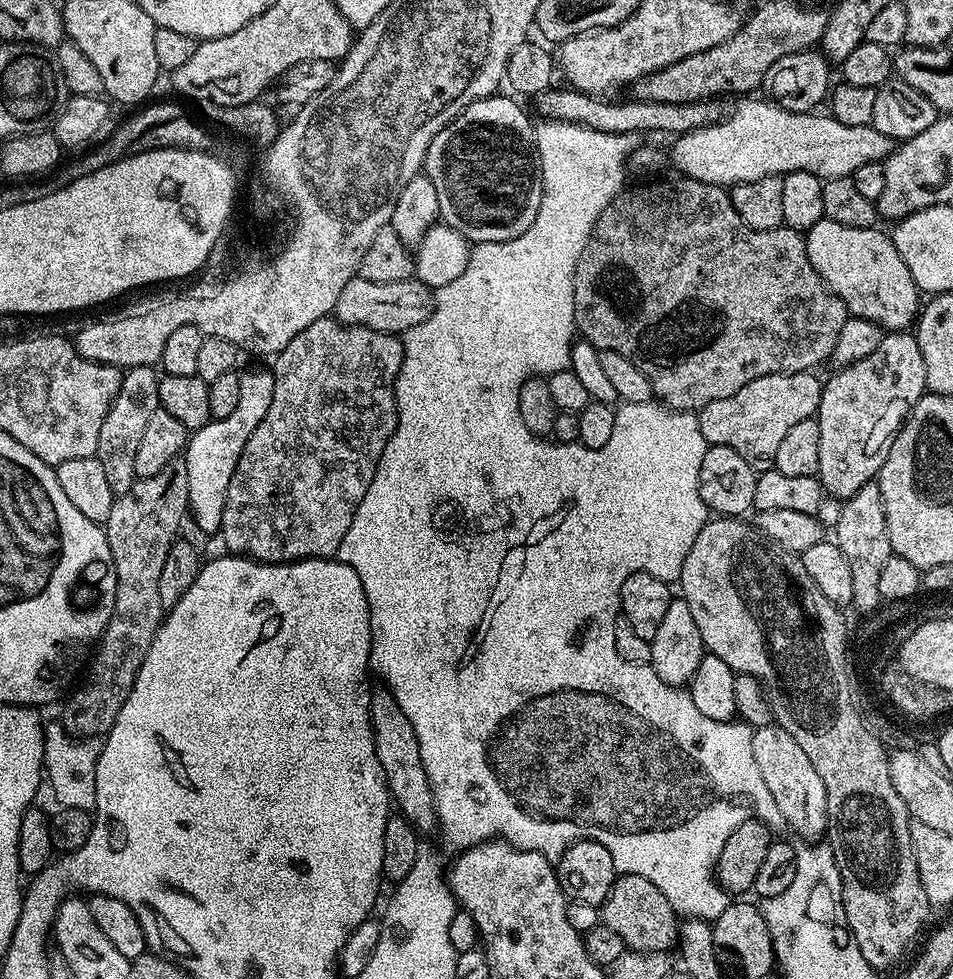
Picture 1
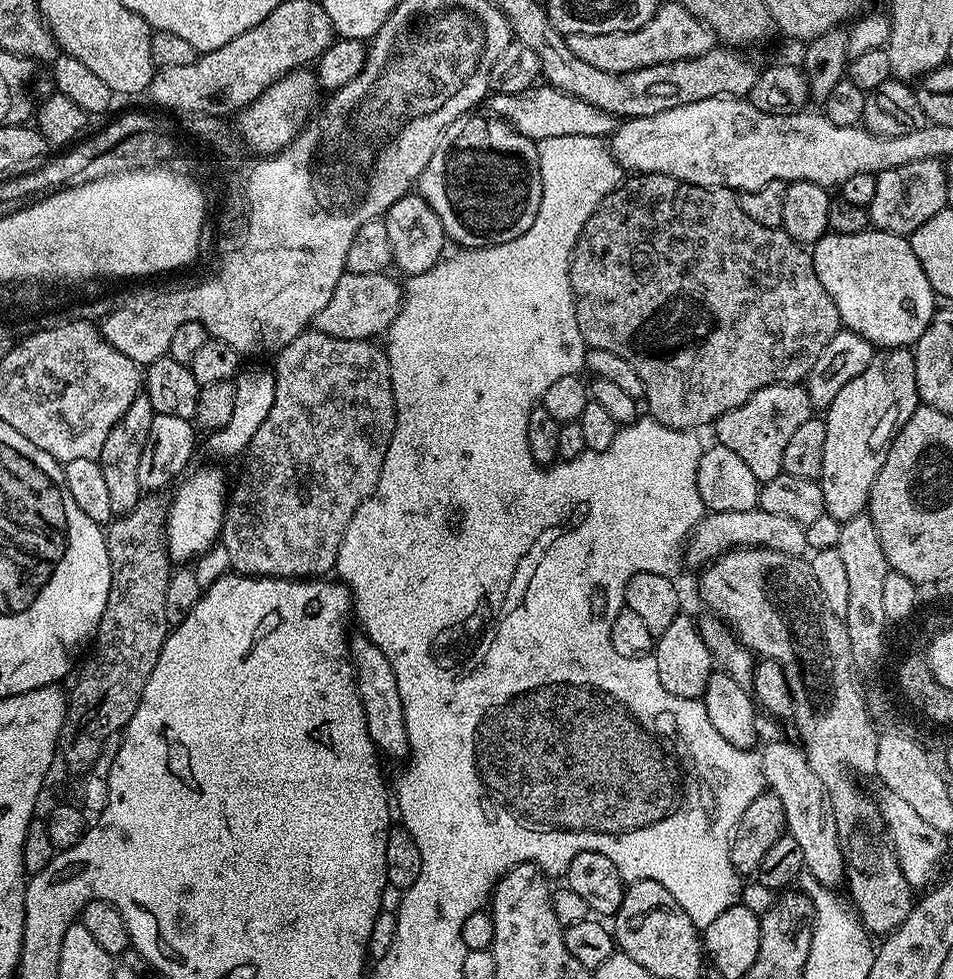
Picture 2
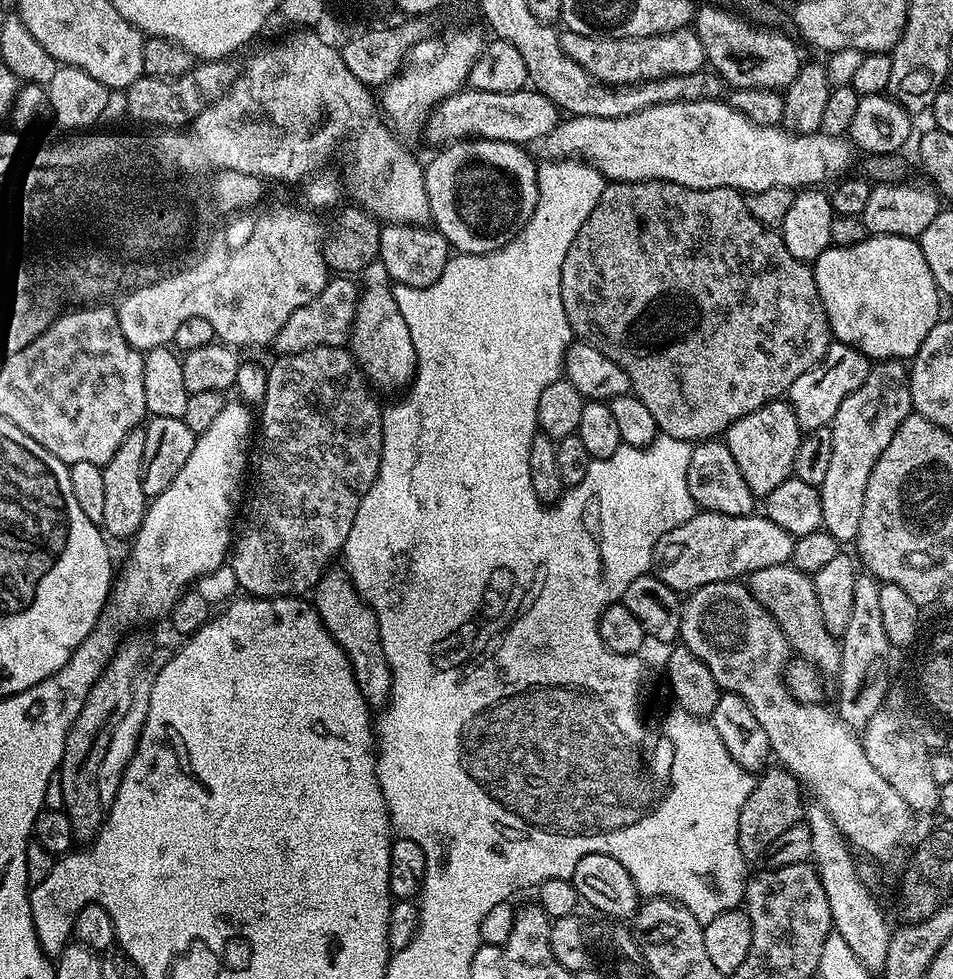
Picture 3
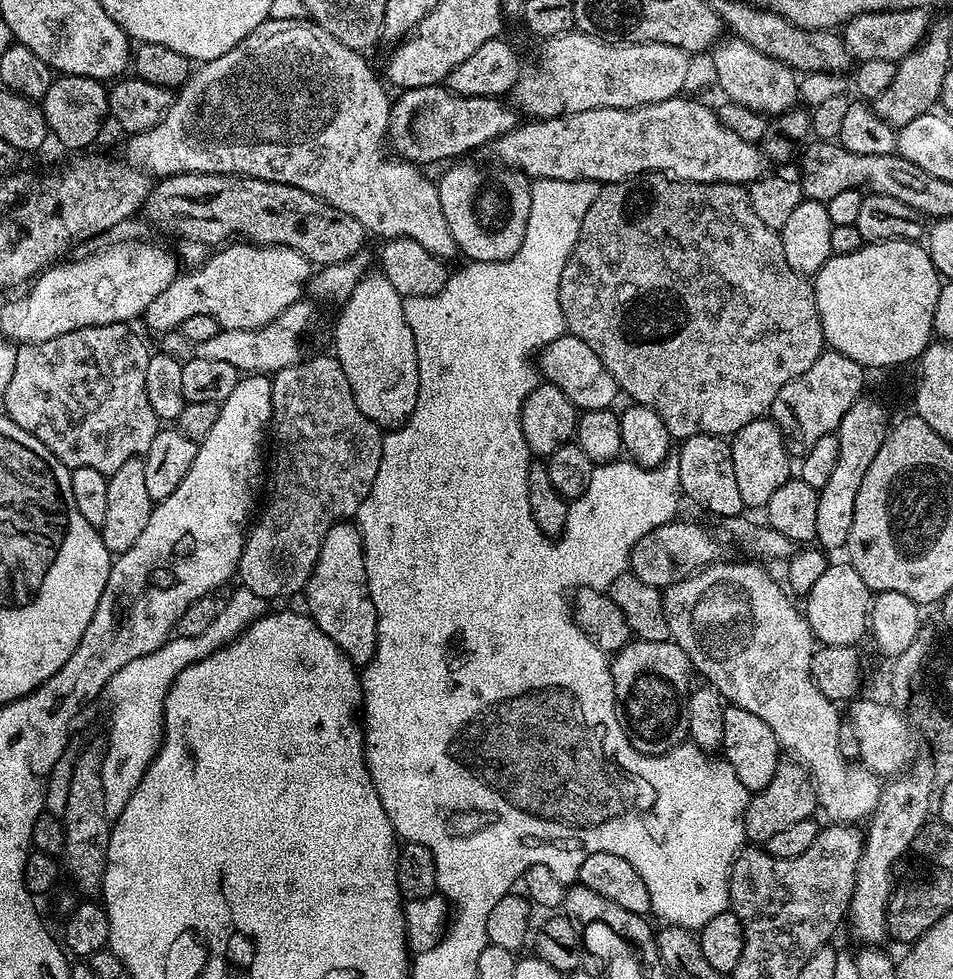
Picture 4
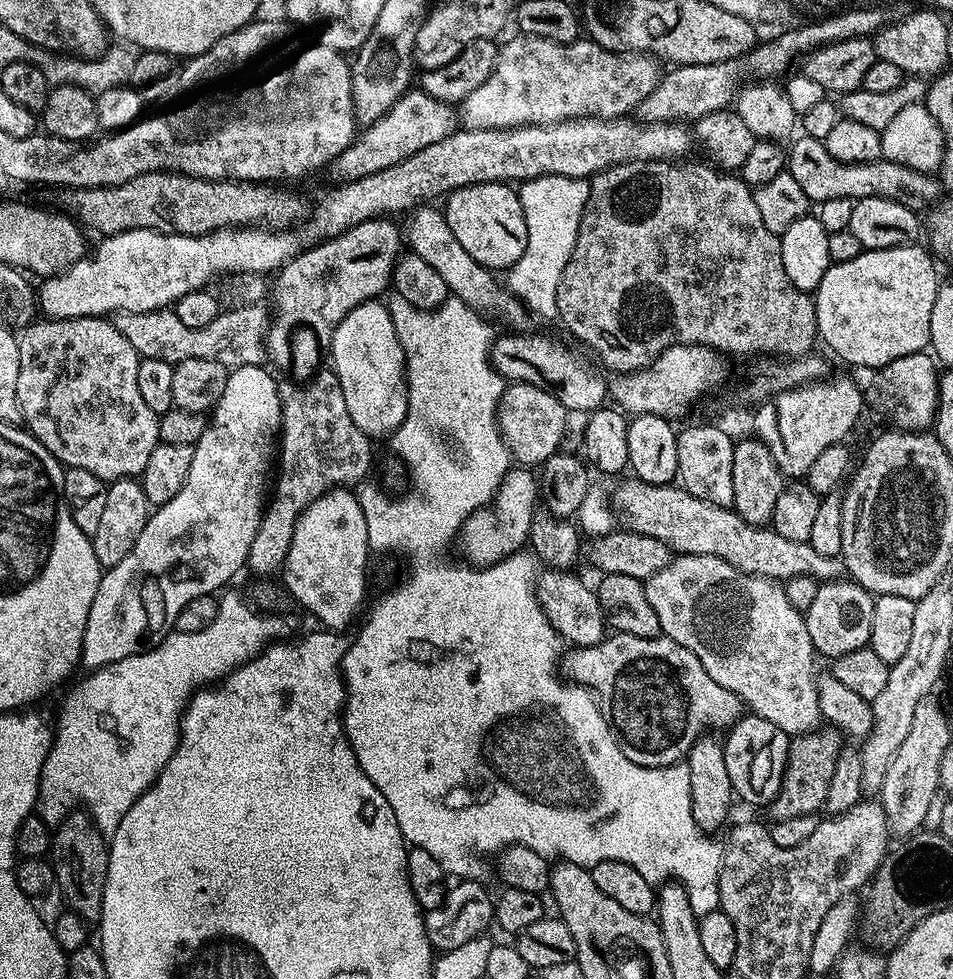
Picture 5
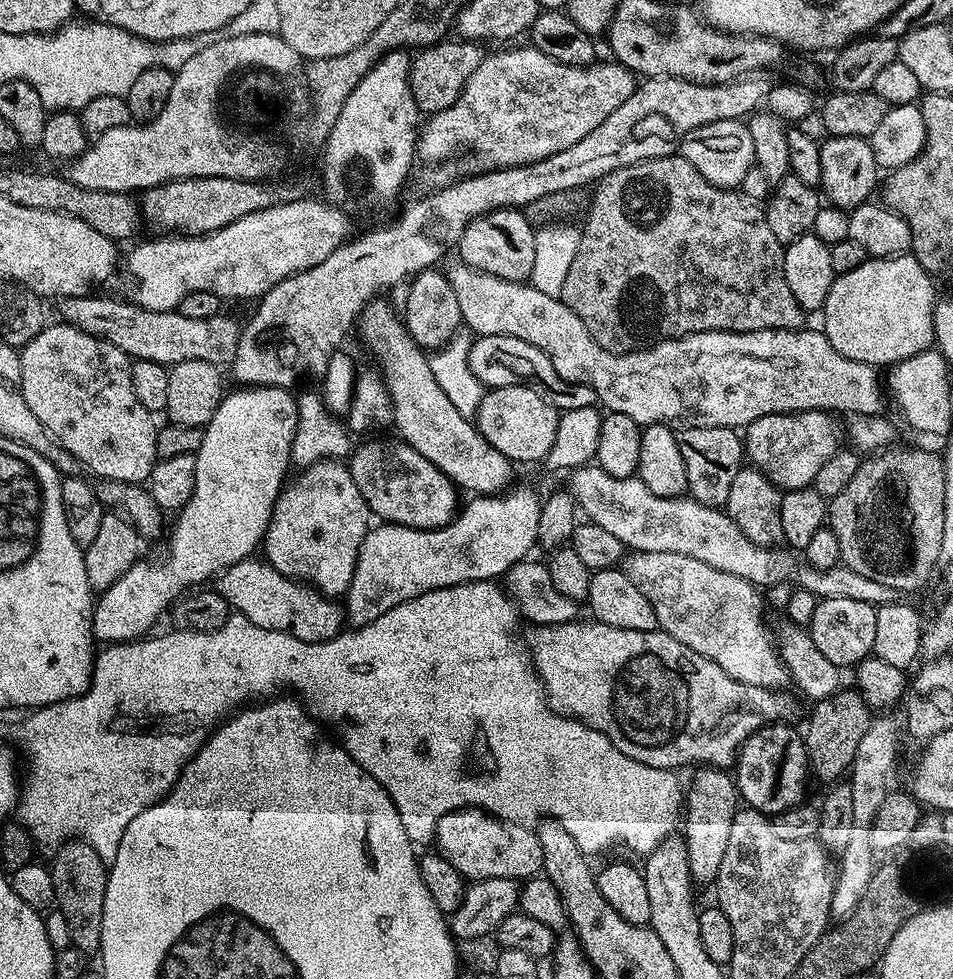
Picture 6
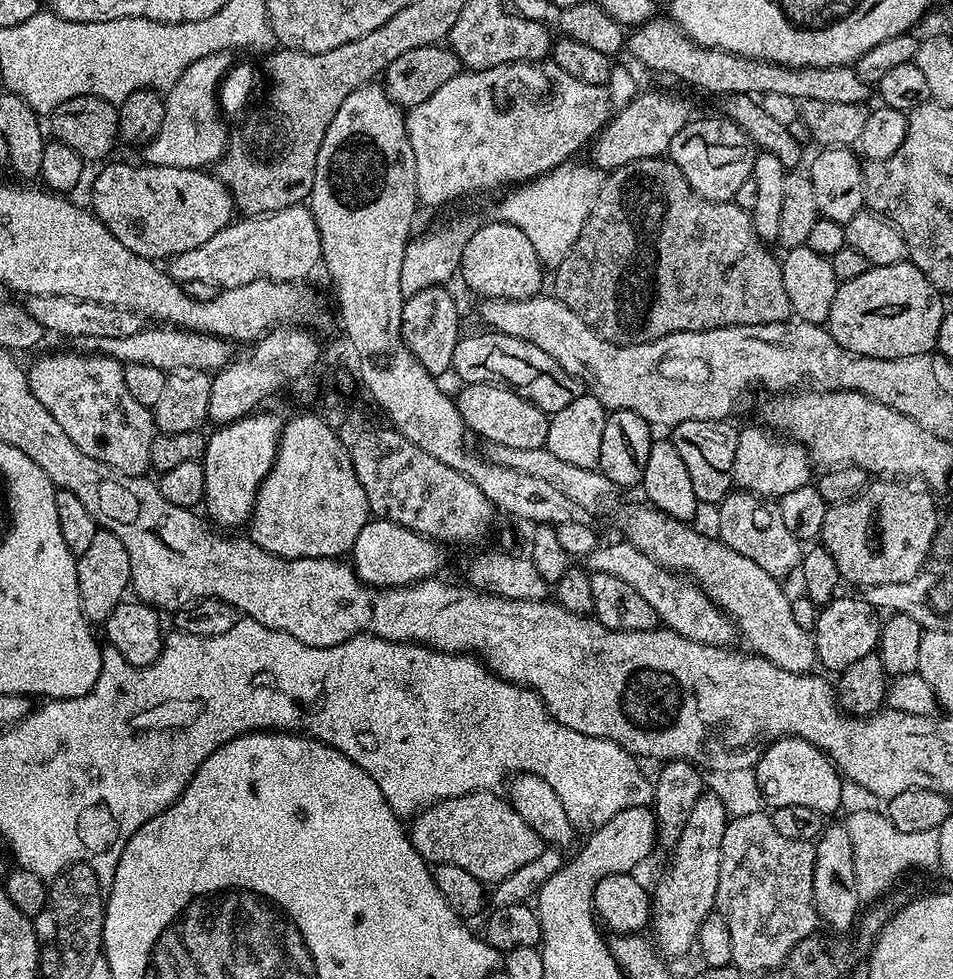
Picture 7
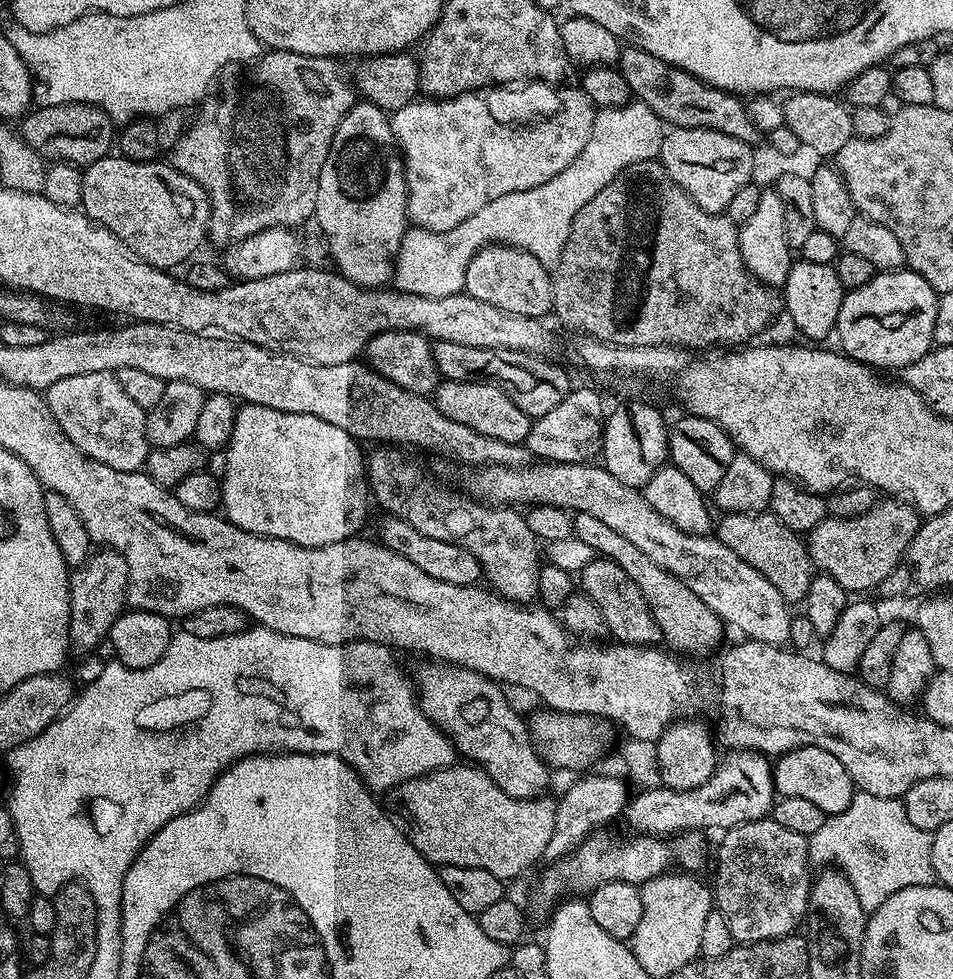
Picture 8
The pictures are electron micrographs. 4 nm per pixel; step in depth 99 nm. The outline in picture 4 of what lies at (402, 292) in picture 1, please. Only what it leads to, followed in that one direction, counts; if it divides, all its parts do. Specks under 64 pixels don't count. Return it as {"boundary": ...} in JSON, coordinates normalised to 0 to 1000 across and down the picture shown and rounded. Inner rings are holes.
{"boundary":[[[316,304],[305,311],[292,325],[288,325],[278,335],[262,337],[234,336],[217,349],[204,352],[204,363],[208,366],[221,366],[228,370],[241,370],[254,382],[289,382],[300,374],[312,371],[316,367],[315,346],[323,339],[332,319],[322,305]]]}

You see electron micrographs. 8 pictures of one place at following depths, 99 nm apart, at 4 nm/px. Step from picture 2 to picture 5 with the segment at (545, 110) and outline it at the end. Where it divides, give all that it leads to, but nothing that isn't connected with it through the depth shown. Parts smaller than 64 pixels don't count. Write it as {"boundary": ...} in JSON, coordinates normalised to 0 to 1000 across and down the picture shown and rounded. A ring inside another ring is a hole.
{"boundary":[[[430,92],[410,109],[400,123],[393,124],[393,127],[387,131],[390,132],[384,136],[381,134],[370,144],[369,150],[361,154],[352,164],[350,173],[353,172],[353,180],[357,186],[368,186],[388,178],[397,178],[399,174],[418,170],[434,157],[447,153],[447,149],[455,149],[458,145],[464,145],[466,141],[480,134],[481,114],[475,107],[460,104],[460,100],[451,100],[451,96],[447,96],[444,92]]]}

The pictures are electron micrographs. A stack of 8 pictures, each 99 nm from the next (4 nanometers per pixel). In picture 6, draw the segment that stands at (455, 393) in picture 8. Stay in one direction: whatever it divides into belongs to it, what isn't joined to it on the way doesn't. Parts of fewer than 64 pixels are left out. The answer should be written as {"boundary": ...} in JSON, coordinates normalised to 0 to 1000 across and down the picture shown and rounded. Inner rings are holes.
{"boundary":[[[536,392],[530,396],[511,397],[502,415],[497,426],[501,439],[518,456],[518,460],[526,462],[530,468],[546,474],[558,474],[561,470],[571,472],[577,464],[578,457],[581,456],[582,443],[586,442],[589,422],[573,407],[566,404],[558,395],[553,392]]]}

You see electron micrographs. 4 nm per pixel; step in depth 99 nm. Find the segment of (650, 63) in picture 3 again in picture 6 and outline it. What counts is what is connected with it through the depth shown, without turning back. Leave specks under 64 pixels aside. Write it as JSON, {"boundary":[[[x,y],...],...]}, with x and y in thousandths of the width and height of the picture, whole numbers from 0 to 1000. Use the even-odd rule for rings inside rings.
{"boundary":[[[541,47],[530,48],[533,49],[530,53],[520,53],[517,57],[516,54],[509,56],[502,72],[493,78],[493,84],[489,84],[481,104],[468,112],[452,115],[444,124],[439,135],[440,162],[462,168],[488,151],[505,173],[549,172],[551,168],[586,157],[586,153],[594,153],[594,149],[602,149],[602,145],[611,145],[611,141],[636,125],[669,88],[665,75],[650,63],[622,63],[608,69],[586,63],[557,47],[537,48]]]}

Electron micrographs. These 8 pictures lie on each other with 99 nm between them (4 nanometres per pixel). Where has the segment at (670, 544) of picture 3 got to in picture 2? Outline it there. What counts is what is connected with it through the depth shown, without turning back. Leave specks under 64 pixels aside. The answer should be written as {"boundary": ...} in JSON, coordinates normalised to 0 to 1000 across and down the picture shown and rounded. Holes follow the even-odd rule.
{"boundary":[[[794,517],[778,523],[743,523],[736,527],[720,553],[720,576],[729,582],[738,581],[768,560],[807,560],[841,570],[850,564],[844,536],[821,525],[804,525]]]}

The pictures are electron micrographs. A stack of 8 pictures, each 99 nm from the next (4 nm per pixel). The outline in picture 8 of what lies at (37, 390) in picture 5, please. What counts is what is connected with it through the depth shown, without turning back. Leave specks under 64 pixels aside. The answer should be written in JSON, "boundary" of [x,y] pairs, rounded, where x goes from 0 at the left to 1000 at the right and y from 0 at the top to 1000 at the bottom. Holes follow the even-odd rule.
{"boundary":[[[104,380],[103,382],[78,382],[78,386],[65,386],[65,390],[57,390],[57,394],[48,397],[48,408],[52,415],[52,423],[57,423],[57,431],[65,435],[69,447],[86,460],[99,472],[107,472],[120,480],[129,482],[146,482],[150,479],[155,467],[156,451],[153,447],[154,420],[144,415],[134,406],[132,398],[124,391],[121,380]]]}

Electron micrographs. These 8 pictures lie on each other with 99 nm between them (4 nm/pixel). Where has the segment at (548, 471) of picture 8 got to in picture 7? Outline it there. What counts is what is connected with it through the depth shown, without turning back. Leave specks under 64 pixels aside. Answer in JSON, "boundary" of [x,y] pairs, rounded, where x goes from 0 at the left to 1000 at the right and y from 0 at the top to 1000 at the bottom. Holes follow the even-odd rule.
{"boundary":[[[676,513],[663,515],[651,523],[651,539],[655,542],[654,551],[664,556],[669,562],[674,562],[674,566],[686,570],[686,574],[690,574],[697,580],[712,584],[733,597],[737,604],[767,631],[772,638],[773,647],[785,653],[784,661],[792,669],[803,670],[808,676],[812,676],[812,680],[821,680],[821,684],[851,687],[858,678],[856,655],[849,642],[837,639],[837,635],[833,635],[831,614],[828,606],[825,607],[818,602],[820,593],[804,586],[804,582],[800,582],[800,578],[794,578],[792,574],[787,574],[787,570],[779,570],[774,562],[766,562],[766,558],[759,556],[756,551],[747,549],[746,552],[745,549],[729,543],[726,538],[725,534],[708,531],[705,527]]]}

